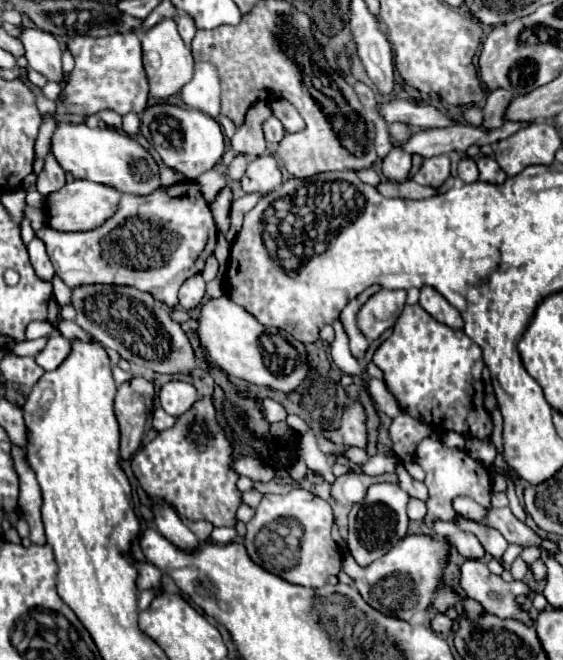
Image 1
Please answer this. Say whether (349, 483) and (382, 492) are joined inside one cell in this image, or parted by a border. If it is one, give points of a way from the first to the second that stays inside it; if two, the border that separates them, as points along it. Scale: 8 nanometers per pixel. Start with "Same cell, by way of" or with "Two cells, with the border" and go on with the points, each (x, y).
Two cells, with the border (346, 540), (349, 534), (348, 514), (352, 506), (357, 504), (357, 501), (362, 501), (366, 497), (368, 488), (378, 482), (398, 483)

